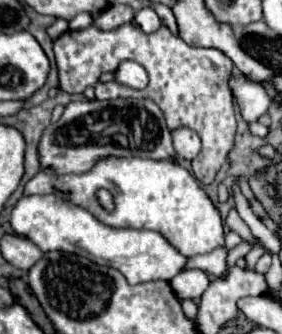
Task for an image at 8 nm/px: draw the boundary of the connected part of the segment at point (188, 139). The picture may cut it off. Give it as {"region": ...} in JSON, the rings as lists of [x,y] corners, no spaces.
{"region":[[[177,128],[171,132],[171,136],[173,136],[173,146],[181,158],[193,160],[197,156],[197,152],[201,150],[199,136],[189,128]]]}

